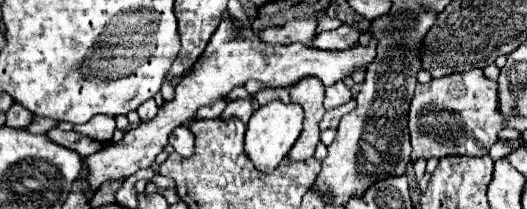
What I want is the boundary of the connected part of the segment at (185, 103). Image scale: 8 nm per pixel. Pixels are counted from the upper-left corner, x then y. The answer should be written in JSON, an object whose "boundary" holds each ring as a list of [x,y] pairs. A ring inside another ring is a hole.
{"boundary":[[[220,24],[214,36],[210,38],[204,54],[194,64],[192,72],[182,76],[176,86],[176,98],[172,102],[164,102],[160,106],[154,120],[142,122],[138,128],[124,134],[124,138],[116,144],[108,144],[100,152],[86,156],[84,162],[88,166],[86,182],[92,192],[96,192],[104,182],[124,180],[142,168],[150,168],[154,158],[164,150],[168,144],[168,136],[176,126],[188,124],[194,118],[200,106],[208,106],[228,94],[236,86],[244,86],[248,80],[260,80],[272,88],[290,88],[292,84],[300,82],[306,76],[314,76],[322,80],[324,86],[332,86],[356,70],[366,70],[368,64],[376,58],[376,40],[372,38],[368,46],[356,46],[348,50],[316,50],[304,44],[288,44],[288,46],[272,46],[258,40],[258,34],[244,24],[240,32],[236,28],[228,28],[228,24]]]}

